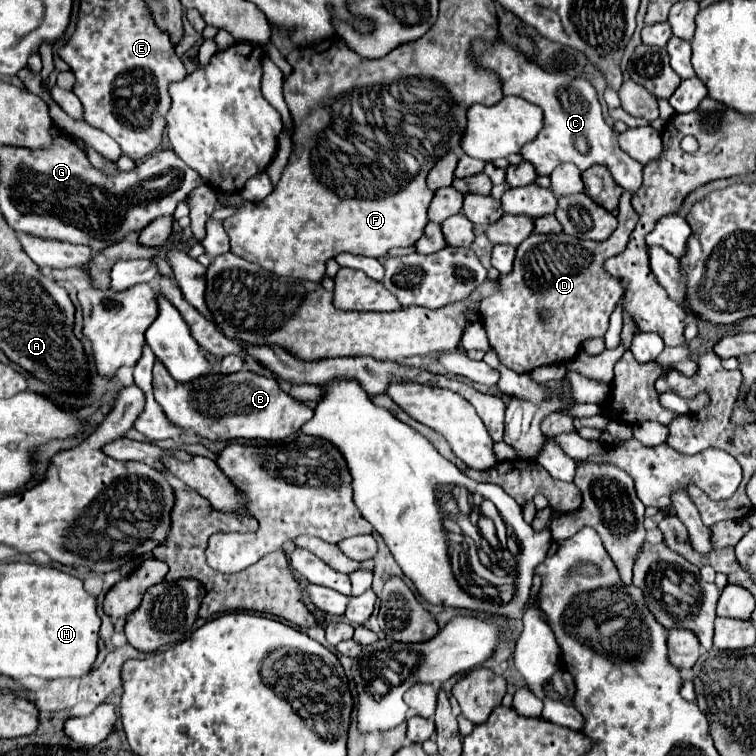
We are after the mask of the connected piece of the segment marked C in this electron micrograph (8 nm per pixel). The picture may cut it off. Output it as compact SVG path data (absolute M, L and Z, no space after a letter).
M496 40L492 46L488 42L474 42L472 54L474 54L474 58L478 58L482 62L484 68L490 68L500 76L502 90L504 90L506 96L510 96L510 94L520 96L520 98L524 98L524 100L528 100L528 102L532 102L532 104L536 104L536 106L540 106L544 110L544 128L542 128L542 132L536 136L534 142L530 142L530 144L526 144L522 148L524 160L532 162L538 174L550 174L556 166L560 166L564 162L576 164L580 168L580 172L584 172L586 168L590 168L594 164L604 164L612 172L612 178L624 190L638 190L642 186L642 164L620 150L616 134L612 132L612 128L602 118L600 102L598 102L596 90L592 88L590 82L586 82L584 78L572 78L568 74L548 74L542 68L538 70L536 64L528 62L514 46L510 46L510 44L502 42L502 40Z

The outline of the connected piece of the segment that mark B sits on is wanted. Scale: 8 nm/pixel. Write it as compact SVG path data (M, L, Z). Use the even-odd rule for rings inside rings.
M162 362L154 364L154 398L162 406L166 418L188 432L212 442L224 440L254 440L282 442L300 432L302 424L312 418L312 408L288 396L276 378L262 376L252 370L238 374L204 374L194 382L174 382Z

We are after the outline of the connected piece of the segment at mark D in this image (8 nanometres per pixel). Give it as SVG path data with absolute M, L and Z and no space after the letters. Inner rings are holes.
M634 192L622 194L620 206L618 206L618 228L604 242L596 244L594 240L580 240L580 238L568 236L564 232L560 232L560 234L530 234L516 248L514 270L508 276L500 278L502 290L490 298L484 298L478 308L482 326L488 334L488 342L492 346L492 350L498 354L498 360L502 366L506 366L518 374L528 374L536 366L568 362L580 352L580 344L584 340L606 334L608 318L610 318L614 306L620 302L624 288L618 278L604 272L602 264L610 256L616 256L626 248L628 238L638 224L638 214L632 210L632 204L630 204L632 196L634 196ZM538 308L548 310L546 322L542 322L538 318L538 312L536 312Z

